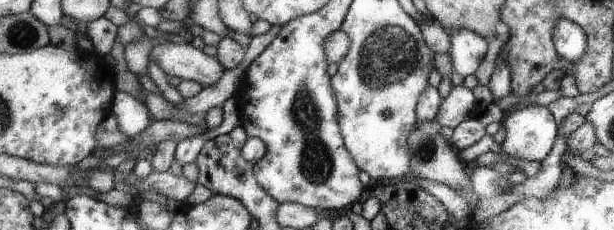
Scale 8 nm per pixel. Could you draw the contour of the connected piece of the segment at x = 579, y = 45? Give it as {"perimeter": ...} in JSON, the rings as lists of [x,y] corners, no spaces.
{"perimeter":[[[559,18],[552,29],[555,51],[568,62],[574,62],[585,51],[585,32],[575,22]]]}

